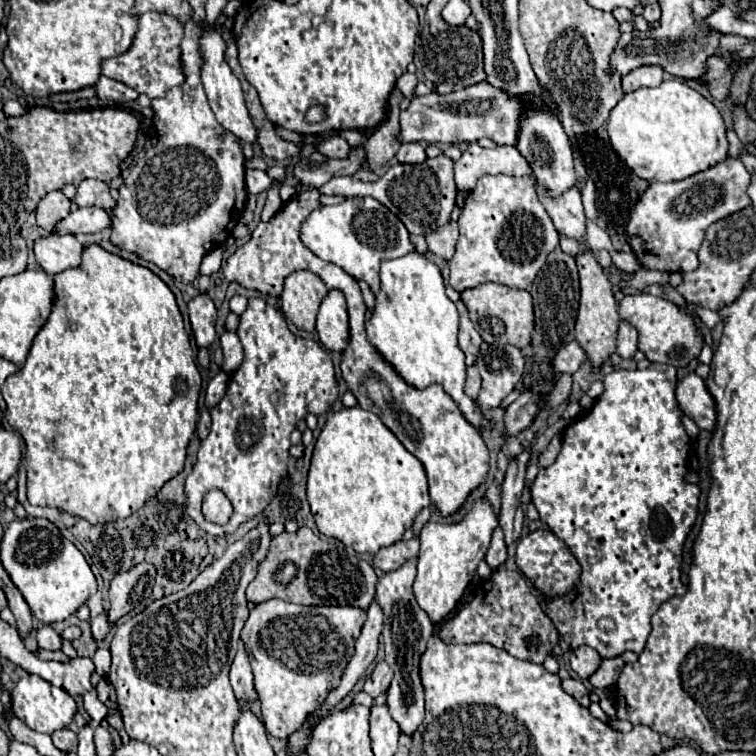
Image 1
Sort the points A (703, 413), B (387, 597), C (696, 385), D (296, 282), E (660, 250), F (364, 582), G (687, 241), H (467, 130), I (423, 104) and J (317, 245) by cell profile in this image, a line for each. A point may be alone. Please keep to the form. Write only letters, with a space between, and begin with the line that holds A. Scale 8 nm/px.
A C
B
D
E G
F
H I
J

